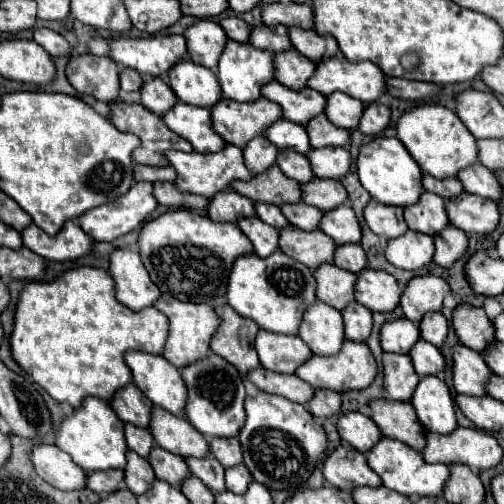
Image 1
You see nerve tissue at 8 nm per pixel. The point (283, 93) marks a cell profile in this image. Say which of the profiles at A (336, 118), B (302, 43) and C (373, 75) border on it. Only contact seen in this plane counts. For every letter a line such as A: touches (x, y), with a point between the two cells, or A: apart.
A: touches (325, 104)
B: apart
C: touches (316, 90)

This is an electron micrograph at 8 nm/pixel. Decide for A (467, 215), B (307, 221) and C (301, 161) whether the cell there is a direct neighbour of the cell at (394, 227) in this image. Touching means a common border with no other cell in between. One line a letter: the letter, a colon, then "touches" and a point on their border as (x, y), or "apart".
A: apart
B: apart
C: apart

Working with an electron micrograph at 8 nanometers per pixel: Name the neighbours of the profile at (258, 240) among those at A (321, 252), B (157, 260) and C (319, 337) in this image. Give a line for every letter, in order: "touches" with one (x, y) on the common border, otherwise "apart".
A: touches (278, 239)
B: touches (245, 236)
C: apart

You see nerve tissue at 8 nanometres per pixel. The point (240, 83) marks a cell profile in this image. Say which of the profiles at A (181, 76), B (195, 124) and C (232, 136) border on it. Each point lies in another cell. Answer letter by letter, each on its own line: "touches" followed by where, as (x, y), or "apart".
A: touches (218, 83)
B: apart
C: touches (241, 101)

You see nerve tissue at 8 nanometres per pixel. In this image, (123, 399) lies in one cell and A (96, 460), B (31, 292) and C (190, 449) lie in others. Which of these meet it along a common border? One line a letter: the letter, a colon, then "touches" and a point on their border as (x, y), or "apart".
A: touches (115, 412)
B: touches (118, 389)
C: touches (150, 416)

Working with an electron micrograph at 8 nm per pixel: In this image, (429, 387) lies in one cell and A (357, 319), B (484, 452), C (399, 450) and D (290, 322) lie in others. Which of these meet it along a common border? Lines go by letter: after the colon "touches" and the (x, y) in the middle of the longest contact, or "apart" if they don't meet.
A: apart
B: touches (442, 433)
C: apart
D: apart

